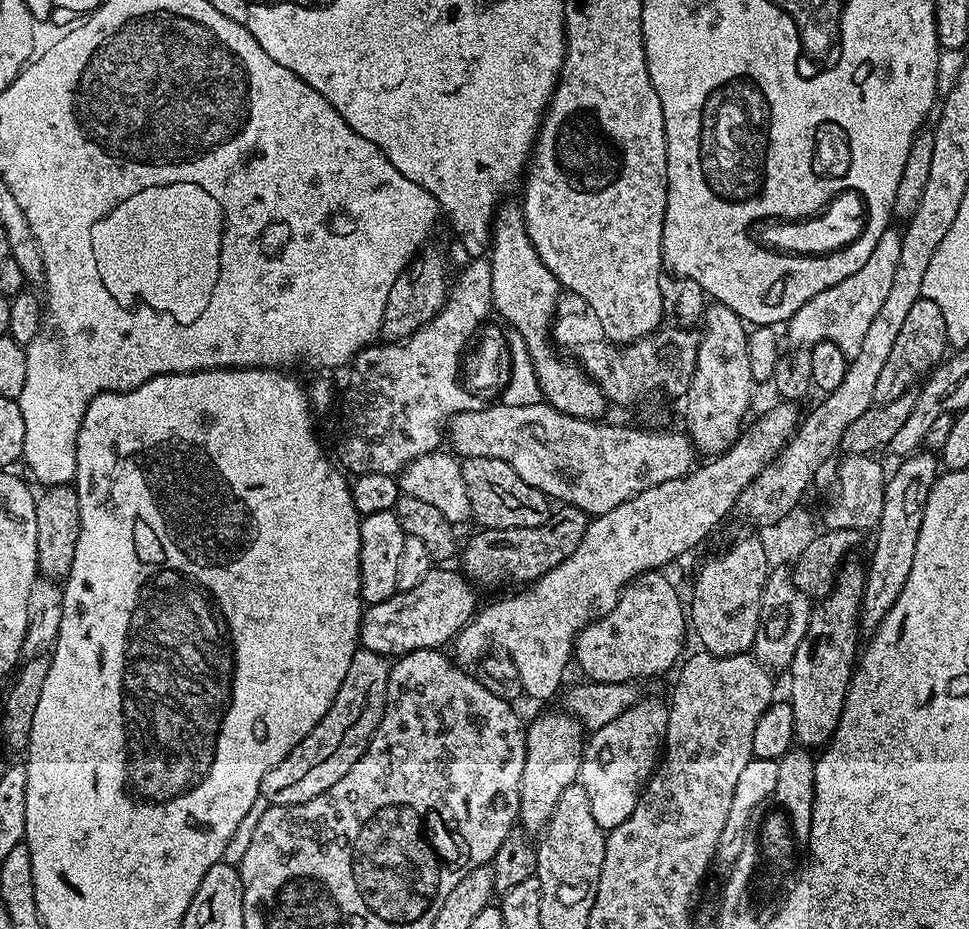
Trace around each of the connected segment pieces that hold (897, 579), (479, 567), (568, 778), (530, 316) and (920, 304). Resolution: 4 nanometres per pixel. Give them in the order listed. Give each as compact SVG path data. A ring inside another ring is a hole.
M924 450L903 457L897 464L900 465L893 472L891 469L887 477L882 516L880 524L874 529L876 545L872 548L872 561L866 564L860 627L868 634L876 631L882 618L886 618L890 606L898 602L898 594L902 594L902 586L906 586L906 578L910 578L910 566L914 566L914 549L918 547L918 530L922 530L922 514L926 510L930 490L938 479L938 460L931 451Z
M561 507L560 521L555 524L546 523L533 528L485 528L476 530L468 540L468 545L463 545L464 568L462 572L473 585L480 584L508 584L512 579L531 582L554 570L574 550L578 550L578 542L588 529L590 519L588 513L570 508Z
M567 711L544 712L533 724L527 725L526 762L520 783L519 823L529 834L543 833L550 822L552 808L558 806L562 790L577 783L580 774L580 759L584 757L586 732L579 720Z
M506 204L494 217L490 255L487 257L495 315L508 320L507 327L522 334L522 342L526 342L526 350L532 359L534 374L538 376L541 397L550 406L574 418L599 421L606 407L600 385L575 359L563 360L555 352L557 349L552 339L552 326L562 300L560 283L554 274L550 274L550 270L546 270L542 258L538 258L526 234L521 205Z
M923 298L914 302L902 330L898 330L898 338L886 358L884 369L880 371L878 383L874 385L874 404L894 402L894 398L902 398L902 394L913 391L918 381L927 377L945 359L944 351L949 351L949 348L942 310L938 310L936 303Z

